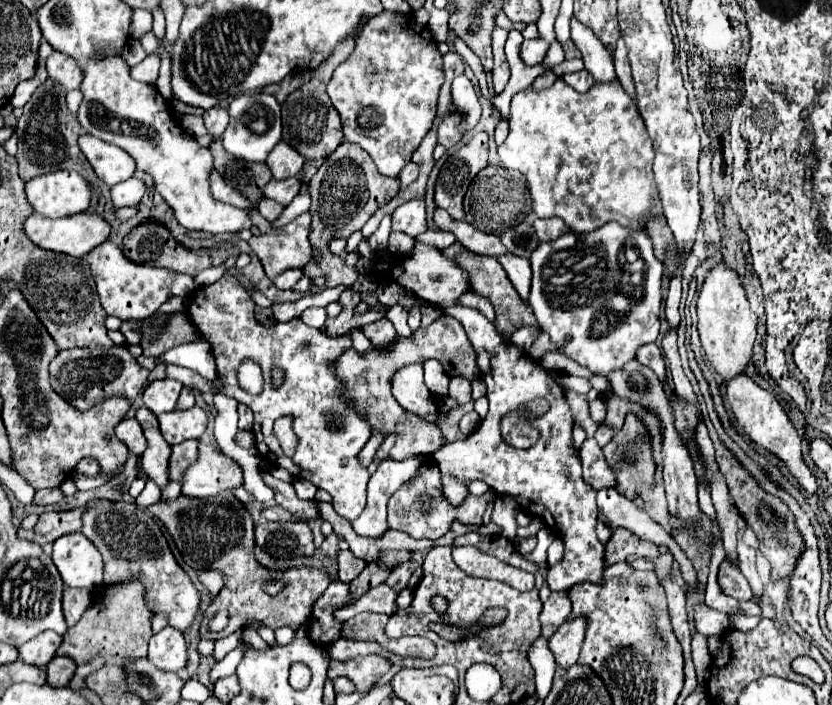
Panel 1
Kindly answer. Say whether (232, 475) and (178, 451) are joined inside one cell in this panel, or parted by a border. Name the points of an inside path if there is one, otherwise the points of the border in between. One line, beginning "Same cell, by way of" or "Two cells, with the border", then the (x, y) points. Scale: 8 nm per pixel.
Two cells, with the border (181, 482), (182, 477), (185, 475), (186, 469), (188, 469), (190, 465), (197, 463), (200, 445), (202, 444)

